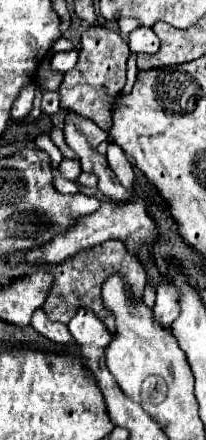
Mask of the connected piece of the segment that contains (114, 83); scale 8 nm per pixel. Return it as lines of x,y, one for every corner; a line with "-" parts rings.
91,26
83,32
81,38
81,54
77,60
77,66
65,74
65,80
59,86
59,102
63,112
75,112
81,118
89,118
95,122
101,130
111,130
111,104
113,98
123,90
125,86
125,74
127,74
127,60
129,60
129,46
121,38
121,34
103,28
103,26

